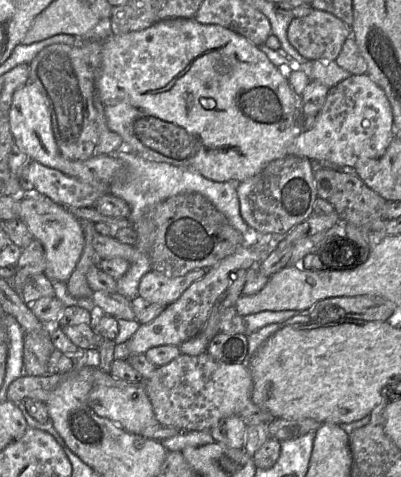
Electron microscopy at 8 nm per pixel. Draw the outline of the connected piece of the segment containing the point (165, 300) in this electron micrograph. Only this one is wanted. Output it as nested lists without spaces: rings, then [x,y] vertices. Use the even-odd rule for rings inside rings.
[[[195,269],[185,275],[169,278],[165,275],[149,271],[139,283],[138,296],[151,303],[168,306],[176,301],[182,293],[194,282],[206,274],[206,269]]]

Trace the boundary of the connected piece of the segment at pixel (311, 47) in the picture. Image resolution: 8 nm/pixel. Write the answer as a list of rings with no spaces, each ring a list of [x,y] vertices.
[[[314,9],[309,15],[292,20],[287,29],[289,43],[310,63],[334,61],[350,36],[351,28],[341,19]]]

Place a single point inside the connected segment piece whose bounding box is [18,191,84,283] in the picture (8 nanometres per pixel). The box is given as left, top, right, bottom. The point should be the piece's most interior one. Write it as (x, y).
(60, 232)

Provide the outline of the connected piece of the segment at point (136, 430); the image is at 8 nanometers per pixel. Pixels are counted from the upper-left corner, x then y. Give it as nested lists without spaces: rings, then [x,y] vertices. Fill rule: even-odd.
[[[97,385],[89,394],[89,405],[97,415],[109,419],[132,434],[141,435],[147,427],[160,424],[144,386],[117,388]]]

